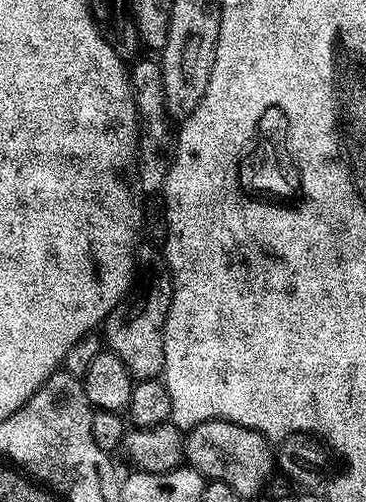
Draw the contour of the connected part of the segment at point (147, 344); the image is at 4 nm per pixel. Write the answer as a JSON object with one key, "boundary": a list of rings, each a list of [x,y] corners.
{"boundary":[[[150,242],[138,243],[135,253],[135,271],[132,285],[124,301],[111,310],[111,314],[103,325],[103,340],[108,351],[114,352],[127,366],[127,370],[137,380],[151,380],[160,377],[165,371],[165,355],[163,354],[163,330],[167,322],[167,314],[173,297],[173,275],[169,273],[169,263],[165,261],[164,251]]]}

